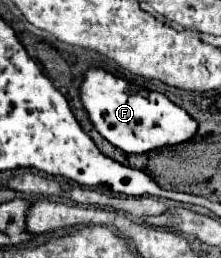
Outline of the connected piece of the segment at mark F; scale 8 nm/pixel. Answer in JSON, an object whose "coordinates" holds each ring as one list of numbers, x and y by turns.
{"coordinates":[[89,68,85,72,81,82,81,102,95,130,127,154,145,154,155,148,175,146,197,134,197,122,169,98,159,92,133,88,123,78,117,78,101,68]]}

